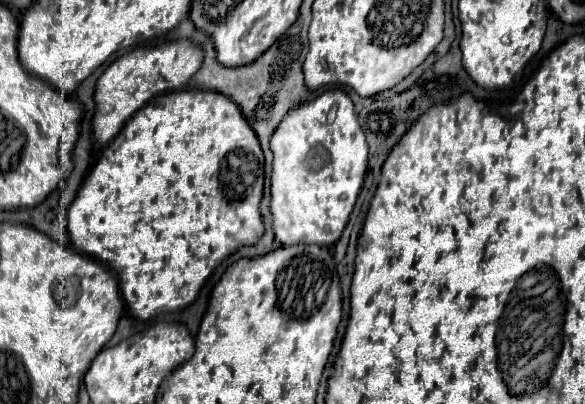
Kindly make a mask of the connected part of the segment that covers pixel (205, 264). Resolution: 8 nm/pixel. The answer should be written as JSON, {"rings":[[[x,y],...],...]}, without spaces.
{"rings":[[[174,90],[166,92],[162,96],[156,96],[146,104],[146,108],[140,108],[128,122],[118,136],[106,148],[102,150],[98,162],[90,168],[86,174],[74,202],[68,207],[68,234],[72,244],[76,246],[78,252],[84,252],[88,256],[96,256],[98,260],[106,262],[120,280],[120,290],[130,306],[132,314],[140,320],[148,320],[150,316],[164,314],[164,312],[174,312],[190,302],[196,300],[204,280],[214,272],[214,268],[232,252],[236,252],[240,246],[254,244],[262,236],[262,218],[260,218],[260,200],[262,200],[262,190],[264,190],[264,156],[258,144],[258,138],[254,136],[252,128],[244,120],[240,108],[228,98],[222,96],[220,92],[210,92],[210,90]]]}

